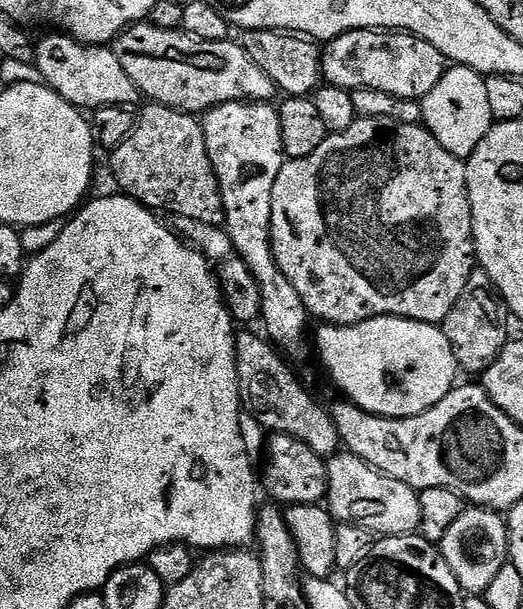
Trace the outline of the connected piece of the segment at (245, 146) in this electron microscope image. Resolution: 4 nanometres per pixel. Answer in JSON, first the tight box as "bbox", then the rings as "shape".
{"bbox":[200,101,311,354],"shape":[[[236,101],[209,109],[200,118],[200,122],[207,143],[207,153],[213,164],[215,175],[219,179],[219,187],[223,195],[223,207],[225,208],[223,227],[231,235],[234,254],[240,257],[243,263],[247,263],[247,267],[251,271],[251,275],[255,275],[263,295],[263,311],[260,320],[265,321],[264,336],[278,350],[284,351],[286,354],[301,353],[305,349],[305,332],[309,329],[311,314],[309,308],[303,303],[303,299],[299,299],[299,291],[295,291],[295,287],[291,287],[291,279],[287,279],[287,275],[283,275],[283,271],[279,271],[279,263],[273,254],[271,195],[275,191],[275,179],[279,179],[279,171],[283,171],[287,160],[281,134],[281,114],[269,103]]]}

